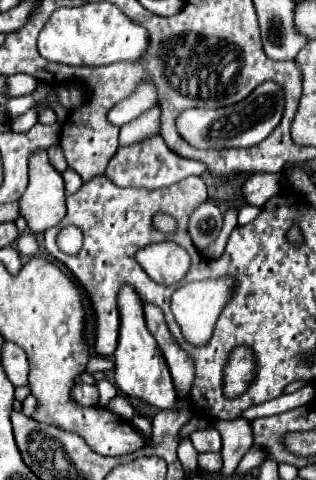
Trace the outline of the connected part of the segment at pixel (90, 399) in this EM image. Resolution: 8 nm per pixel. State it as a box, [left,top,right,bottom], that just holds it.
[72,384,98,406]

